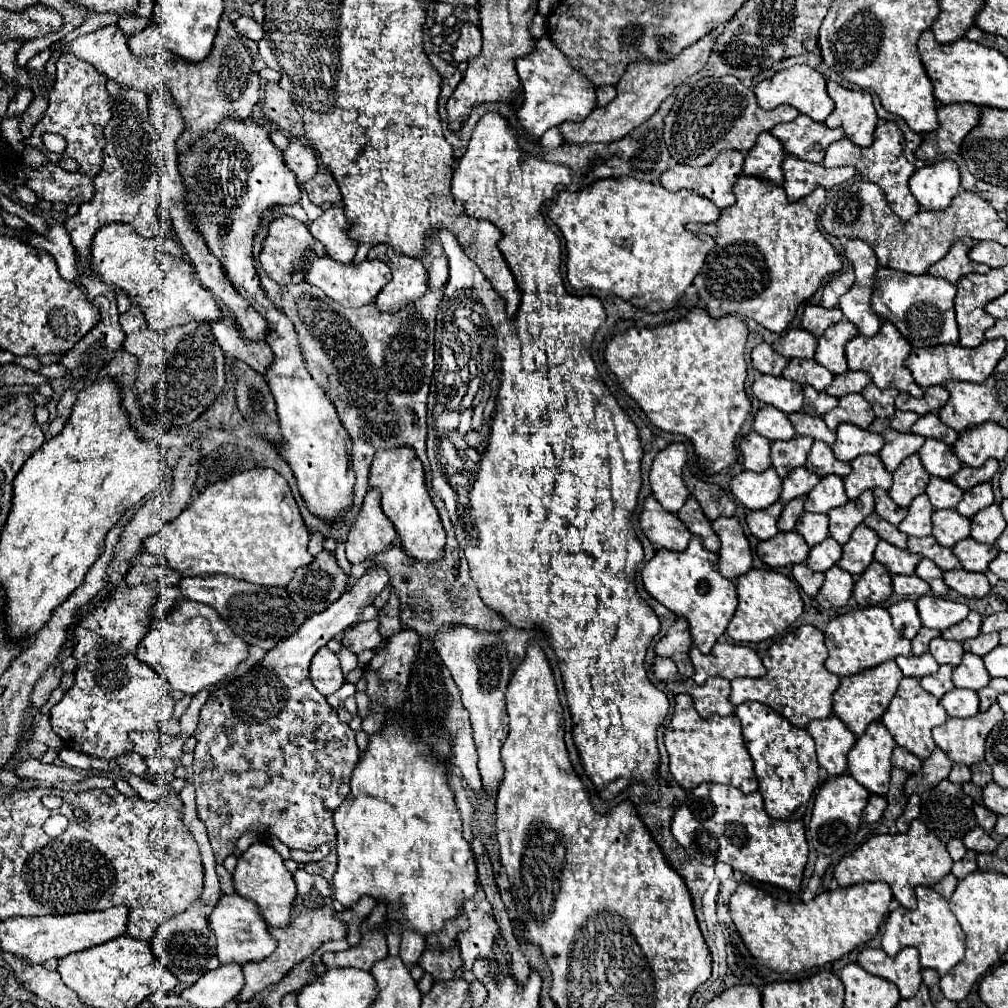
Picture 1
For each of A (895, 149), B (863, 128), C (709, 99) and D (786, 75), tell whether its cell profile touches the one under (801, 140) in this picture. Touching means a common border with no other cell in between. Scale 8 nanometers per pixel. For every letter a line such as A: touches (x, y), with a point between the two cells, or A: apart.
A: touches (828, 147)
B: touches (836, 127)
C: touches (783, 122)
D: touches (812, 118)

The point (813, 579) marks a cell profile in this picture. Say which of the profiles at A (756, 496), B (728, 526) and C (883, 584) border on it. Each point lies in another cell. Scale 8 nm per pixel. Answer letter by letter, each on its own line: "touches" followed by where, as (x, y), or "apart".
A: apart
B: apart
C: apart

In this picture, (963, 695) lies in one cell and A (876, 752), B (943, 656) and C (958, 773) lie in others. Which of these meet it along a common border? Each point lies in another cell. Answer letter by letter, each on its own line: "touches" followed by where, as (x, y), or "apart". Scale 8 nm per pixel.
A: apart
B: apart
C: apart

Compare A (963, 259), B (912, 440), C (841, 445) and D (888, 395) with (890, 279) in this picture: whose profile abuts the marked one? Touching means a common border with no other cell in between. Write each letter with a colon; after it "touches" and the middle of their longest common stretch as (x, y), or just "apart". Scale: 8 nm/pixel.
A: touches (941, 277)
B: apart
C: apart
D: apart

